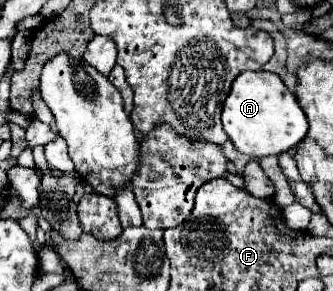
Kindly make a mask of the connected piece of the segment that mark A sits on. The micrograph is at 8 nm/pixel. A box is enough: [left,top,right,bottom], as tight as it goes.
[222,71,308,159]

